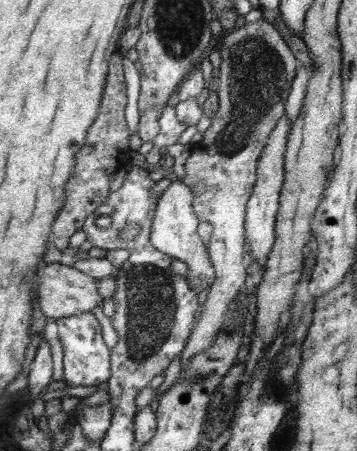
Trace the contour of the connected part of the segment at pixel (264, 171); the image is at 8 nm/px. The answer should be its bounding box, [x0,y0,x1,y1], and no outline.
[244,114,292,268]

